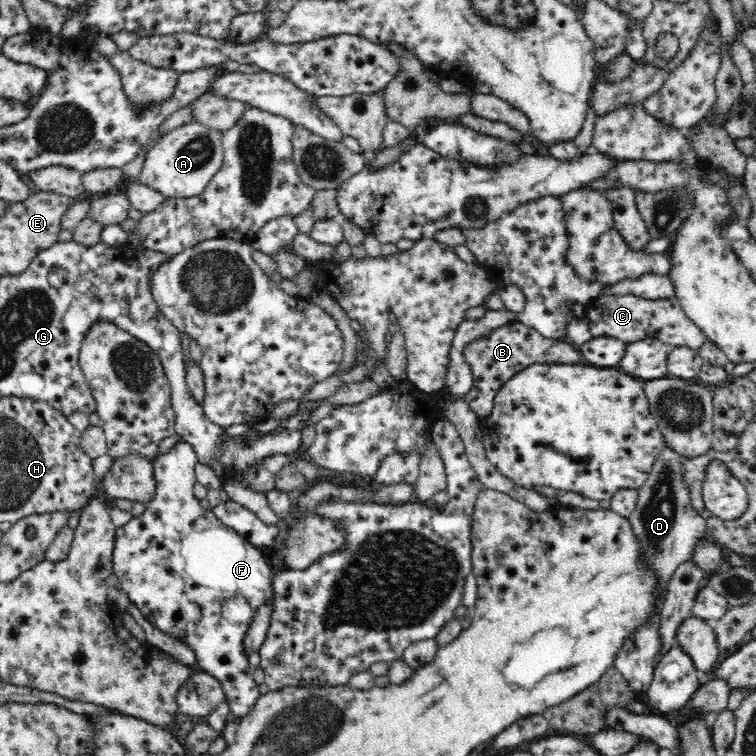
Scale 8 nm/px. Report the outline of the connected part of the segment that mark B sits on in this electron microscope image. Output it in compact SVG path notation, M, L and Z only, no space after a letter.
M515 320L500 328L492 328L486 335L472 340L468 352L464 355L468 367L471 368L473 386L464 396L470 411L480 420L490 417L496 394L514 375L522 372L531 364L584 364L578 347L568 340L552 340L542 336L533 328Z

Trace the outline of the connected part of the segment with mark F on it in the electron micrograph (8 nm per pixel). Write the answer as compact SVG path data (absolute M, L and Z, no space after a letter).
M182 439L176 442L173 448L162 456L159 456L154 461L153 473L157 482L156 492L153 499L147 502L145 511L138 518L132 518L125 526L116 530L115 547L113 550L113 572L119 578L119 587L128 595L129 603L134 603L138 607L138 611L142 613L144 619L148 620L148 623L153 627L160 629L164 634L170 635L172 639L180 640L186 643L194 655L196 655L197 664L201 671L208 673L210 676L218 679L225 692L228 707L230 709L231 717L239 719L245 714L248 714L252 710L254 704L260 696L258 691L258 683L252 678L252 673L249 667L248 657L245 654L244 646L244 633L234 624L229 623L222 616L221 605L226 598L232 598L232 596L243 596L248 599L252 610L256 612L260 606L266 604L266 600L270 600L274 596L273 578L270 572L270 564L268 562L267 552L261 550L258 547L250 544L242 535L238 535L232 528L228 528L224 524L220 523L220 520L216 519L211 509L206 510L200 505L200 501L194 497L193 486L197 483L195 477L195 467L199 462L198 456L195 454L194 448L188 442L184 442Z

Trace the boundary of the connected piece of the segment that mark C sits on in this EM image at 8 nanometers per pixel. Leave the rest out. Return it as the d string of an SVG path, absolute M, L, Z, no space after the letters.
M632 295L601 296L585 306L585 320L594 337L612 337L625 343L657 338L672 347L699 349L708 338L682 310L679 300L644 300Z

